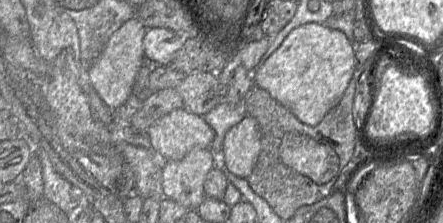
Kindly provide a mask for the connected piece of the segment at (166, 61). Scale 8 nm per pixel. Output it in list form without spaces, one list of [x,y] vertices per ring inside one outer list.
[[[148,28],[143,40],[146,62],[168,66],[187,39],[167,28]]]

